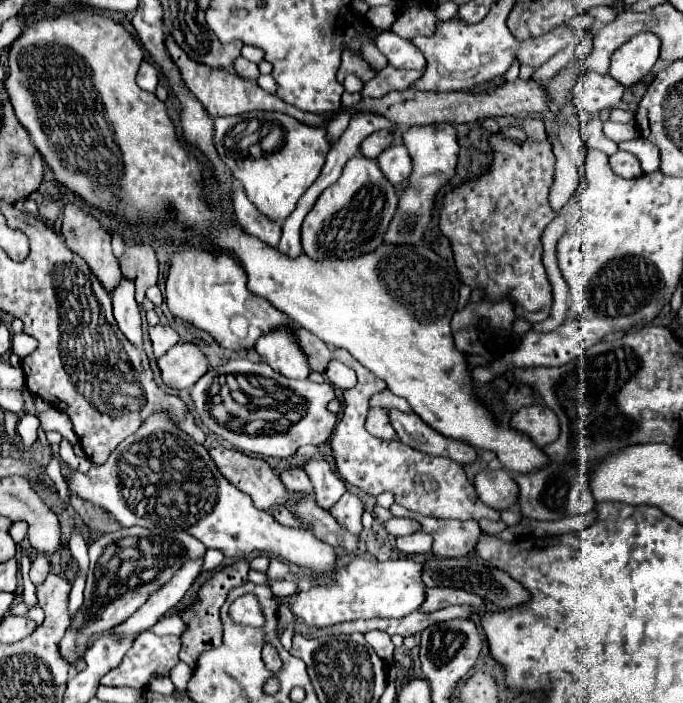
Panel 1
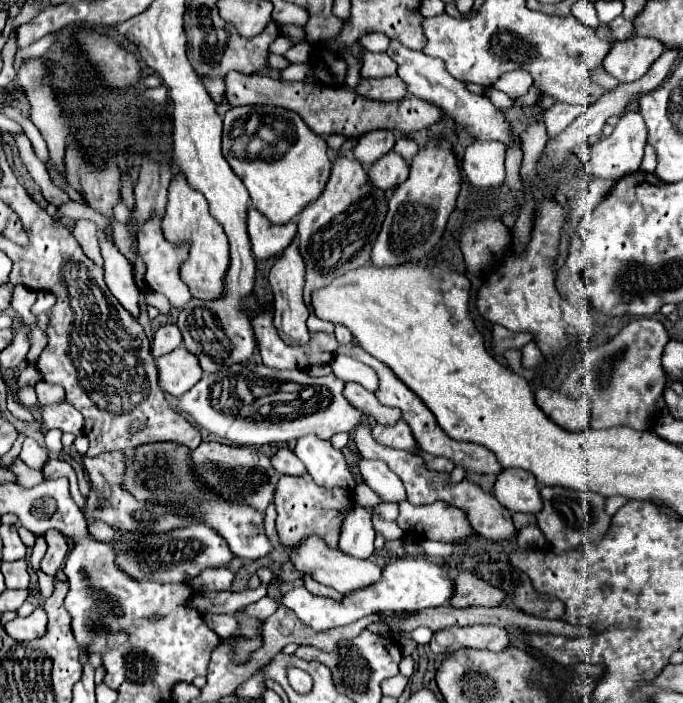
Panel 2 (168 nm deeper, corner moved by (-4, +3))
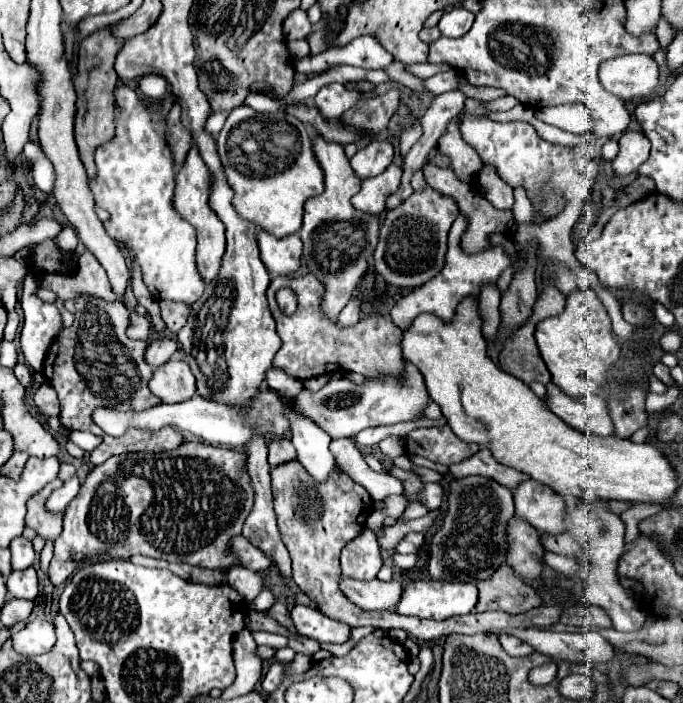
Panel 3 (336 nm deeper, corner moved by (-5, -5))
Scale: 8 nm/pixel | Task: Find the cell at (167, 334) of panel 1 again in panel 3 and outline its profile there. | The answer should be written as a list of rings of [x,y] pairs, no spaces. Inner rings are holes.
[[[160,338],[160,340],[152,340],[148,342],[146,346],[146,352],[144,352],[144,360],[150,364],[150,366],[162,366],[164,362],[170,360],[170,356],[178,350],[178,344],[174,340],[168,340],[168,338]]]

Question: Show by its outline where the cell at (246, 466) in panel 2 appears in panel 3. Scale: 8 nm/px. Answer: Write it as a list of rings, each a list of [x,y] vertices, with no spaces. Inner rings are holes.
[[[182,442],[168,452],[126,452],[108,458],[104,464],[94,466],[86,476],[78,496],[66,506],[64,530],[54,542],[54,558],[48,568],[48,580],[54,586],[66,582],[66,578],[82,564],[82,560],[106,554],[110,558],[128,560],[134,554],[150,558],[162,558],[168,562],[186,562],[210,570],[228,570],[238,566],[238,558],[230,550],[230,540],[242,534],[242,524],[252,510],[254,492],[244,470],[244,452],[212,446],[206,442]],[[112,484],[120,496],[112,496]],[[126,500],[126,504],[124,504]],[[124,506],[130,510],[130,520],[124,516]]]

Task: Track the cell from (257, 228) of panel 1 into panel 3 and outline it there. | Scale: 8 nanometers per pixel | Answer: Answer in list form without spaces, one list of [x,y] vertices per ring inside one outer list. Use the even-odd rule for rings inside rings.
[[[260,232],[258,246],[262,254],[262,262],[270,274],[292,274],[300,268],[302,258],[302,240],[292,234],[286,238],[274,238],[272,234]]]

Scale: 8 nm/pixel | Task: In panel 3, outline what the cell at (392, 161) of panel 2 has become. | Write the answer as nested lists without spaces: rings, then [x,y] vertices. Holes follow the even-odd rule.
[[[390,164],[382,174],[364,180],[362,190],[352,198],[352,206],[364,214],[380,216],[384,212],[386,198],[398,190],[400,176],[402,168],[398,164]]]

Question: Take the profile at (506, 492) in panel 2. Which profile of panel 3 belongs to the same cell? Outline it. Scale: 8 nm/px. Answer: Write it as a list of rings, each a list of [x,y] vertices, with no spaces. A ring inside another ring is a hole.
[[[528,480],[514,492],[516,516],[528,520],[536,530],[550,536],[566,532],[566,500],[550,486]]]

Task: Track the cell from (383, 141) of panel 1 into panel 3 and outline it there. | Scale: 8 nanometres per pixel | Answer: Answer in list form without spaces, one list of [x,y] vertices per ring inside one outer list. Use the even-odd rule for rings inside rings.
[[[372,140],[368,146],[358,150],[350,164],[360,180],[382,174],[394,160],[394,148],[388,140]]]

